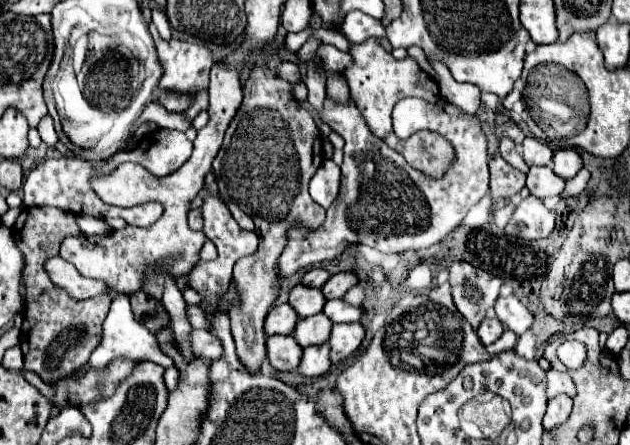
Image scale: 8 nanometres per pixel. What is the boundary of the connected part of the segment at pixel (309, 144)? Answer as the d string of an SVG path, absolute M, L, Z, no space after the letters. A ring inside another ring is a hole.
M265 65L253 67L243 85L243 103L213 161L219 195L237 203L255 221L255 233L259 237L259 249L255 254L239 259L234 265L233 279L241 303L229 313L237 355L251 373L259 371L265 357L267 335L263 323L277 299L277 259L287 245L287 229L297 223L315 229L325 221L325 209L317 205L307 191L309 181L321 163L323 153L319 129L311 113L295 101L293 85Z

